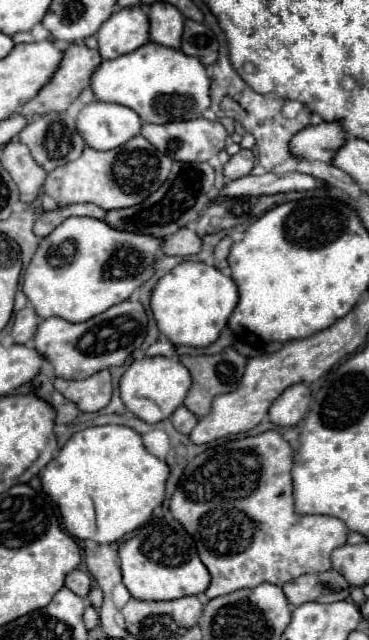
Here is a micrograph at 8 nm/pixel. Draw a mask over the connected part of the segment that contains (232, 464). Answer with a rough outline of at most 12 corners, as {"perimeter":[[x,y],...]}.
{"perimeter":[[277,431],[187,463],[169,511],[215,599],[331,569]]}

